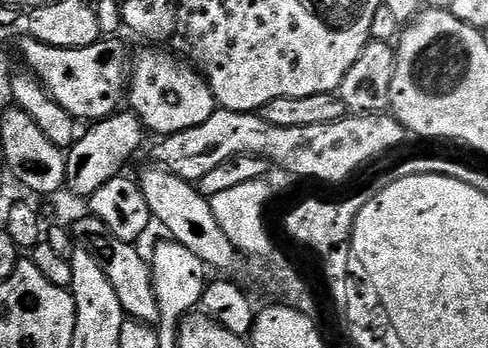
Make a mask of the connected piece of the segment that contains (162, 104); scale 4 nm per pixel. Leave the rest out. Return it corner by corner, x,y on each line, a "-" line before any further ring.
154,47
142,49
144,50
137,56
135,54
132,59
130,82
126,87
126,103
149,132
154,131
160,137
172,135
192,128
194,125
200,125
206,121
207,117
213,115
218,107
213,91
210,90
207,80
191,64
164,49

